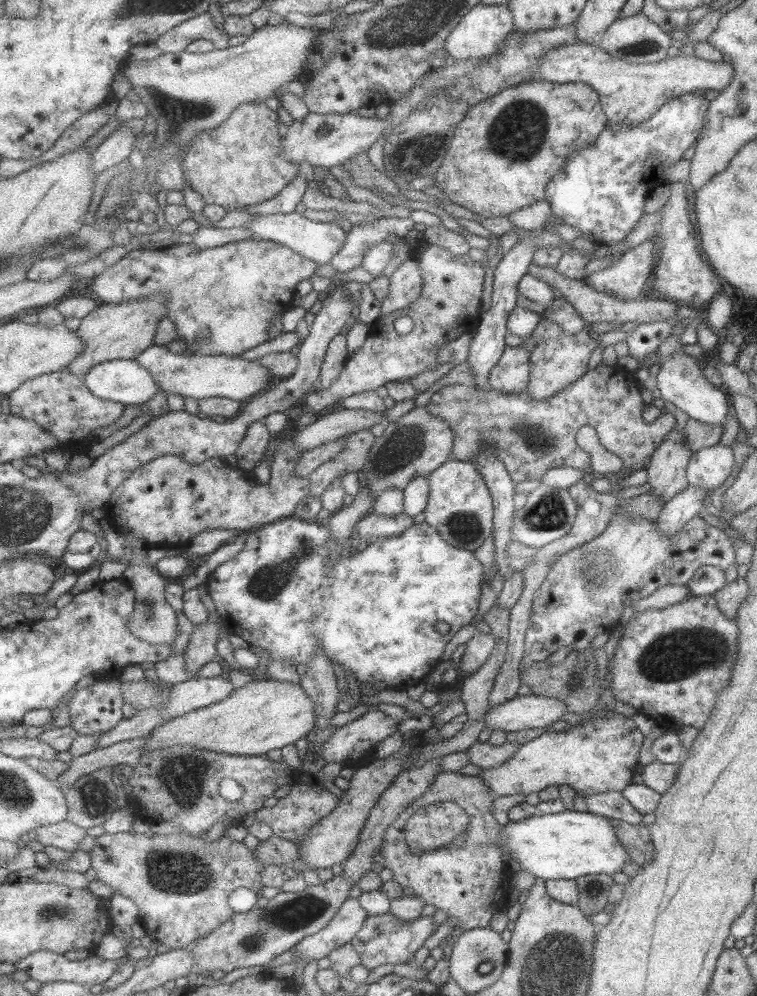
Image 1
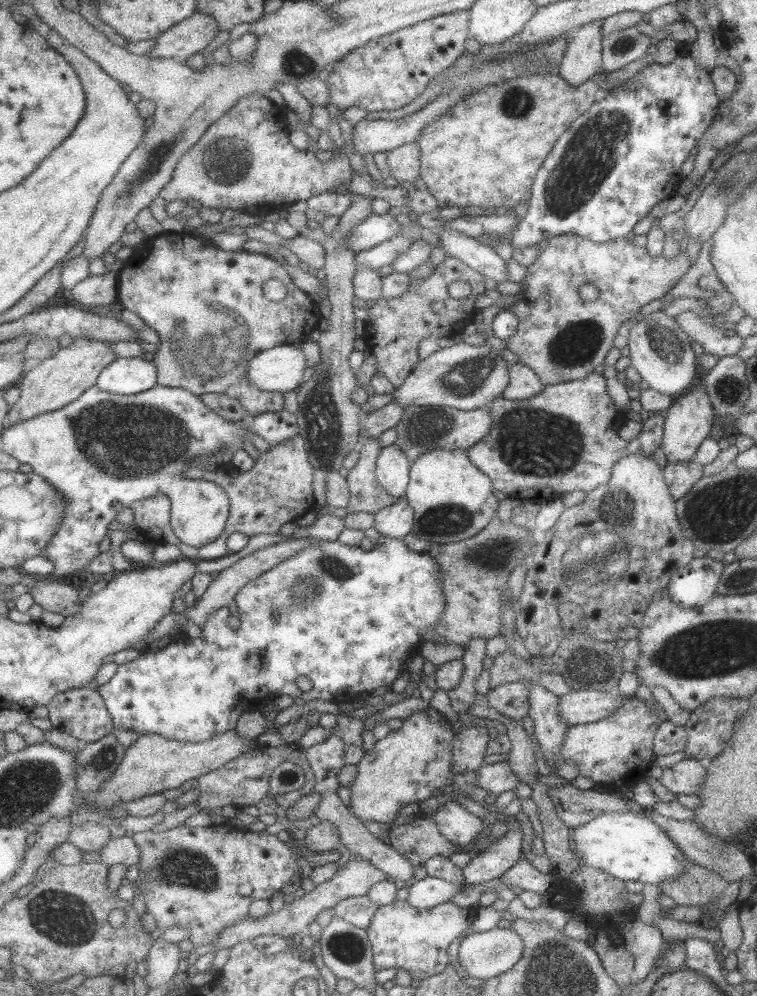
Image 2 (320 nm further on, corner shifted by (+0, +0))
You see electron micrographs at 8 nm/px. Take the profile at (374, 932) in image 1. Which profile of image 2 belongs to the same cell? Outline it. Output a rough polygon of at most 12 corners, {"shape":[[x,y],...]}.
{"shape":[[378,906],[366,929],[374,969],[423,980],[477,906]]}

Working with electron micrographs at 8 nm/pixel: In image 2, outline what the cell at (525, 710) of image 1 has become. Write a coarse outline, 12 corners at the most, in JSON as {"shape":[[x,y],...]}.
{"shape":[[603,687],[559,695],[559,716],[570,725],[597,722],[625,696]]}

